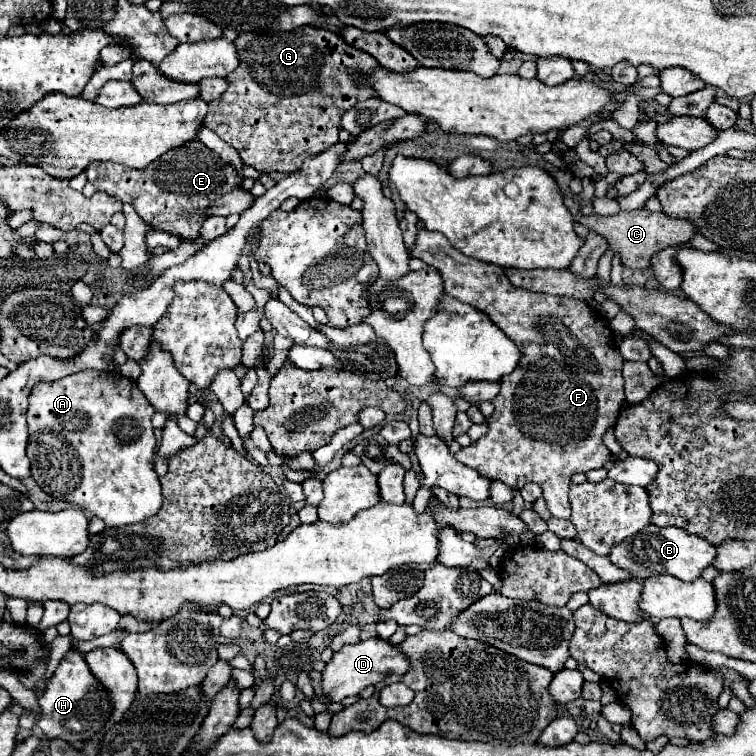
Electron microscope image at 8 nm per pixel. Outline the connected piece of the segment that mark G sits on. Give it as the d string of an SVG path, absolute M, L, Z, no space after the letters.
M304 27L292 33L240 33L236 47L240 51L240 65L228 75L228 89L208 103L204 125L232 145L242 161L260 173L296 173L306 157L326 151L338 141L340 115L348 107L354 107L354 103L368 97L376 97L376 91L366 83L366 77L370 71L376 71L380 63L328 29Z

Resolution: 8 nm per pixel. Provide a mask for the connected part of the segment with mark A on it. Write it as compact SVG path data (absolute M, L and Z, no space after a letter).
M84 369L80 373L68 375L64 379L58 381L40 381L36 383L36 387L32 387L30 391L30 407L28 407L28 429L30 429L30 439L28 439L28 457L32 461L32 477L34 481L52 497L66 499L68 503L78 505L80 509L90 511L92 515L100 517L104 521L106 527L122 527L122 525L130 525L130 523L140 523L152 515L156 515L156 511L160 511L162 507L162 485L158 481L158 475L154 471L154 447L156 447L156 439L154 439L154 427L150 423L154 415L154 407L148 403L148 399L144 399L144 393L136 387L134 381L126 379L126 377L110 377L104 375L96 369Z

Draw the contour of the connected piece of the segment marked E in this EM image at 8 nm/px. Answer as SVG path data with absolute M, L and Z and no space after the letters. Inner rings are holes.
M198 139L188 141L180 147L174 147L172 151L156 159L156 163L150 163L146 169L132 169L118 163L108 163L108 161L94 161L88 165L86 175L88 175L88 181L94 183L100 191L124 203L130 203L148 225L152 225L152 209L162 211L158 213L158 217L162 215L178 217L178 215L184 215L184 211L188 209L206 209L220 195L240 187L240 181L242 181L236 169L232 169L226 161L222 161L218 153L204 147ZM166 173L178 173L178 177L174 177L172 181L156 179L156 177L166 177Z

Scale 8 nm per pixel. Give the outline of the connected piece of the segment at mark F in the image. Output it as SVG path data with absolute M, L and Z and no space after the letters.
M428 229L418 231L416 251L410 251L410 255L436 267L444 279L446 293L462 303L484 311L510 339L514 339L522 353L516 371L500 379L500 393L492 401L496 409L488 419L488 433L480 441L462 447L456 453L456 459L492 481L500 479L516 491L520 491L528 483L540 485L550 513L558 519L568 519L570 501L568 491L564 489L568 489L570 485L570 475L600 469L606 461L610 461L612 453L602 443L602 435L616 425L618 411L626 401L622 379L624 359L620 359L620 351L612 341L608 321L580 299L532 293L512 287L502 267L466 257L464 253L448 245L444 235L432 233Z

